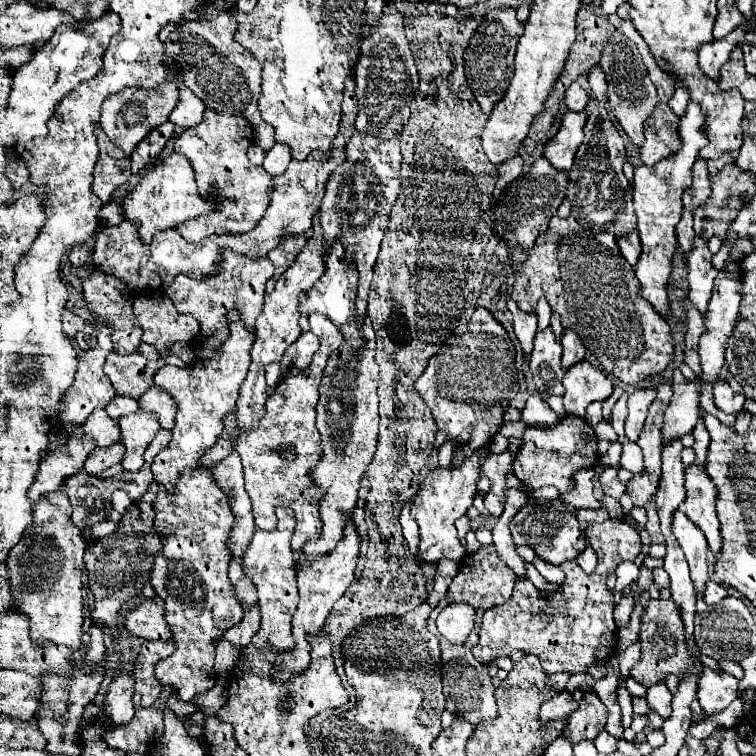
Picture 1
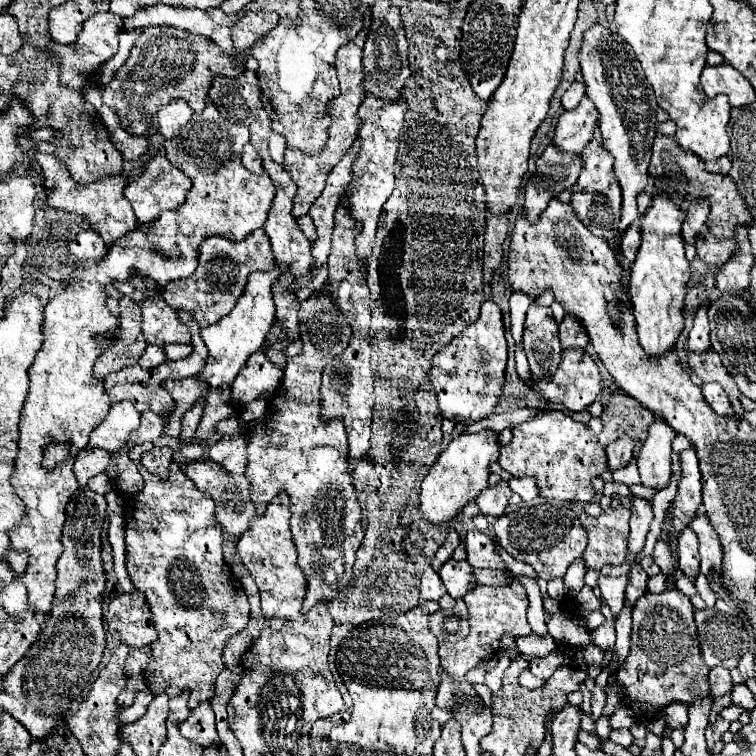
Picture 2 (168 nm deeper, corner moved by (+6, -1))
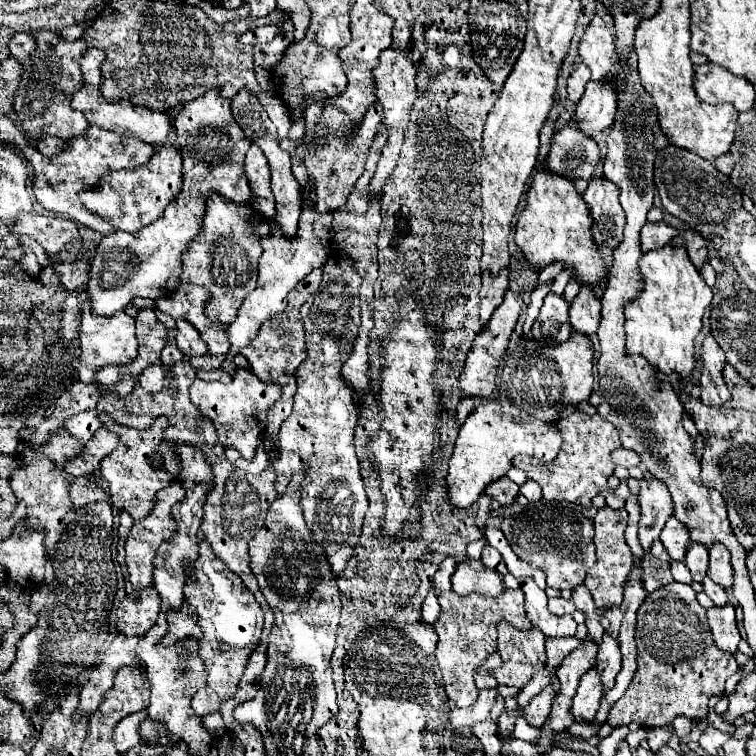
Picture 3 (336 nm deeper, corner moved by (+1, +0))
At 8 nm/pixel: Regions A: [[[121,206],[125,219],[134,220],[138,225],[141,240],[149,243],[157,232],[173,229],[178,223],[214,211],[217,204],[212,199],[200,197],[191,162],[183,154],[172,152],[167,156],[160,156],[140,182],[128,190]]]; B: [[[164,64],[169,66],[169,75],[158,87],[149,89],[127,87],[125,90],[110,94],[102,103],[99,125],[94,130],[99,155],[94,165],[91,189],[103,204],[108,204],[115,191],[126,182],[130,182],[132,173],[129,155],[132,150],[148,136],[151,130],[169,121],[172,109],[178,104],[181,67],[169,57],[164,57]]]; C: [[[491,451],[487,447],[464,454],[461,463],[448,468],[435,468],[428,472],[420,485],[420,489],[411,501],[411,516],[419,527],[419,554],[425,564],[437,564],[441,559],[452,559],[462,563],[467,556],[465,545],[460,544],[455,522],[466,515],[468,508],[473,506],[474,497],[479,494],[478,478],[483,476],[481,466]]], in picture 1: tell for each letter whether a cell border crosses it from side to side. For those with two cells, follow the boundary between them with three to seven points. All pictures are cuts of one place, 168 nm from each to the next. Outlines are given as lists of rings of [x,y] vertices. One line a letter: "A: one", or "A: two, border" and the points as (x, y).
A: one
B: two, border (100, 124), (105, 135), (115, 145), (129, 154)
C: one

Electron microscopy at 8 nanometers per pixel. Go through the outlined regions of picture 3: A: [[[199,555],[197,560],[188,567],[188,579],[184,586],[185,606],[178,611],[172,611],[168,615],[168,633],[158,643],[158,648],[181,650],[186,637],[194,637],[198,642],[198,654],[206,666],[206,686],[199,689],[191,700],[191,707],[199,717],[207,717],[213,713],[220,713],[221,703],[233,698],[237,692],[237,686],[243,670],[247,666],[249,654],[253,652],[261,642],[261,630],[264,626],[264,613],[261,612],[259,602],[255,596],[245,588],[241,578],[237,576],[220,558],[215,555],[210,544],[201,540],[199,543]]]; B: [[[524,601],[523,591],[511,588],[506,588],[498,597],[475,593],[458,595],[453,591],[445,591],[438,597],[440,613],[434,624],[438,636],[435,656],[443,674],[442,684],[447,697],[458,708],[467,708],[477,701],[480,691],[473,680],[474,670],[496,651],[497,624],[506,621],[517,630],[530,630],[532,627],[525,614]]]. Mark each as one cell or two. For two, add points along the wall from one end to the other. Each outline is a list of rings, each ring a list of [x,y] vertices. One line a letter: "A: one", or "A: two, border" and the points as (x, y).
A: one
B: one

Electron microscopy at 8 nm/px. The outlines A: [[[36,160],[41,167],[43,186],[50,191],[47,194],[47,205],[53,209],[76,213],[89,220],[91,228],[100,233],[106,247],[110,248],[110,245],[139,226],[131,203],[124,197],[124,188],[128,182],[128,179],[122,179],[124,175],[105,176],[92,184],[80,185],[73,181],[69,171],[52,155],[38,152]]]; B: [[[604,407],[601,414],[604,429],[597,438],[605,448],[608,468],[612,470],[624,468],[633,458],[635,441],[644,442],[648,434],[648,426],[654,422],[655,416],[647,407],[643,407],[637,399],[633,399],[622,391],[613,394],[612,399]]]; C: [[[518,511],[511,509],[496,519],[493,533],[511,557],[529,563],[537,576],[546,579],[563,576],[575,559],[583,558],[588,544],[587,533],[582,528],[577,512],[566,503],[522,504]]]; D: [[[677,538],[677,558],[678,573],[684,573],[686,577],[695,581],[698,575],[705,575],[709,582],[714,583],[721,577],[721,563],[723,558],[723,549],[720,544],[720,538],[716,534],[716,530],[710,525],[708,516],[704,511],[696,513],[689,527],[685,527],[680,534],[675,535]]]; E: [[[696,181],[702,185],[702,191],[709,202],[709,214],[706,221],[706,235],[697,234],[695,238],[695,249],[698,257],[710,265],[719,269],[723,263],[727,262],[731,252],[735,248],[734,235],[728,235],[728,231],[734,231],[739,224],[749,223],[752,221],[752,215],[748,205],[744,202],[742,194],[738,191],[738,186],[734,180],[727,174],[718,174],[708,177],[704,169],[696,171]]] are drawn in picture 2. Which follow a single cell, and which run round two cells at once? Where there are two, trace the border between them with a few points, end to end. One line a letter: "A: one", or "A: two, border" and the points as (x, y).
A: one
B: two, border (634, 441), (626, 433), (622, 433), (604, 447)
C: one
D: two, border (690, 525), (698, 540), (699, 571), (701, 573)
E: one

